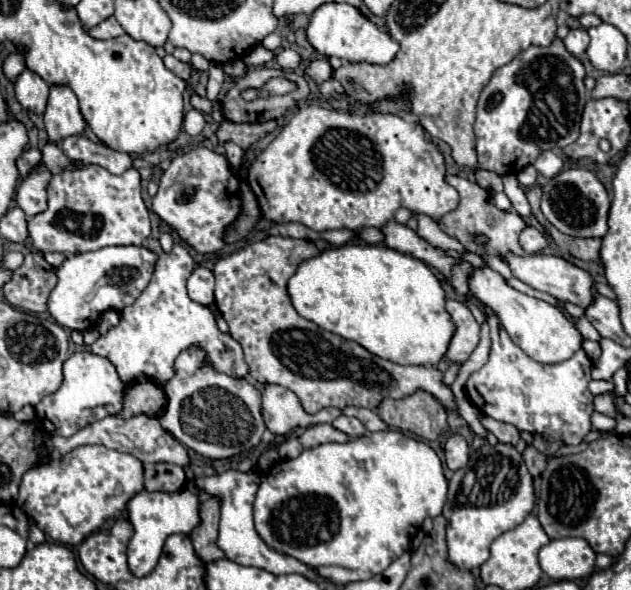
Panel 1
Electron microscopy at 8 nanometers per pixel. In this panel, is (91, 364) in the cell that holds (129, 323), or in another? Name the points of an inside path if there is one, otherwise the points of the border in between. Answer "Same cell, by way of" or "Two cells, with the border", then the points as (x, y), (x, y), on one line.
Two cells, with the border (98, 352), (100, 352), (102, 357), (106, 357), (106, 361), (114, 364), (120, 379), (126, 386)

